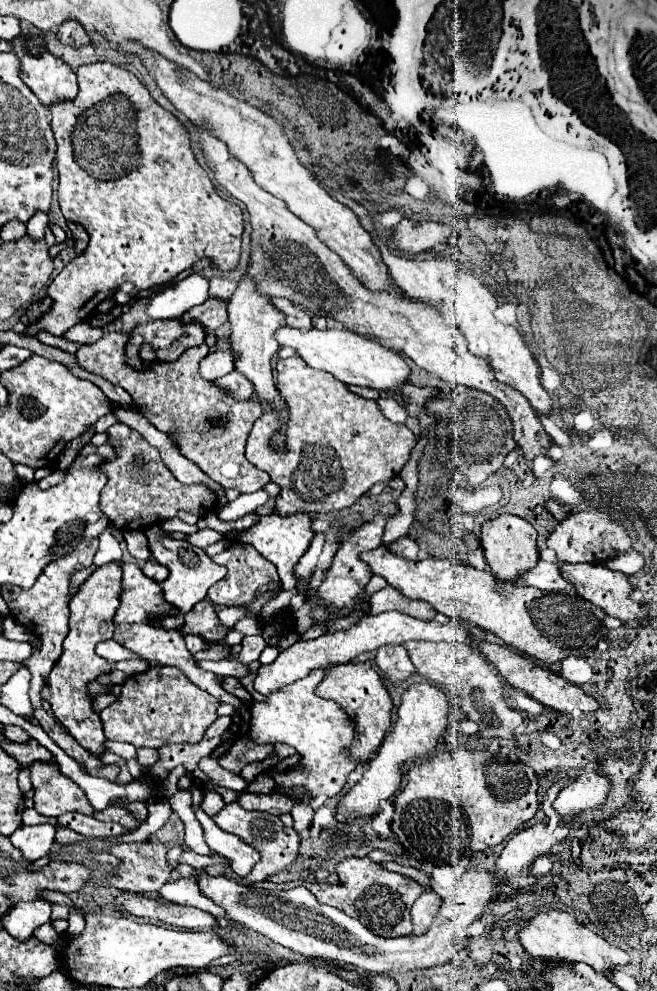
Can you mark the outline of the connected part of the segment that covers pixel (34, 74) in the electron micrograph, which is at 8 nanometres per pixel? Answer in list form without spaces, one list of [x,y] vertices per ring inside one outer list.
[[[12,38],[12,54],[18,56],[22,64],[20,78],[28,84],[28,88],[42,100],[44,106],[50,106],[58,100],[72,100],[78,94],[78,82],[74,70],[56,58],[48,50],[40,54],[32,54],[28,50],[26,38]]]

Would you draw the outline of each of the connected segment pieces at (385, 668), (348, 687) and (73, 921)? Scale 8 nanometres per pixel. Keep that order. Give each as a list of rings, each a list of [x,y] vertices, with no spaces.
[[[382,646],[376,650],[376,662],[390,682],[402,682],[410,678],[416,670],[410,654],[404,646]]]
[[[348,662],[342,666],[328,668],[324,680],[318,684],[316,692],[320,692],[322,698],[340,698],[340,708],[348,712],[348,716],[356,724],[356,734],[350,748],[346,748],[348,756],[352,756],[358,764],[370,762],[374,754],[378,752],[378,746],[382,746],[384,734],[390,728],[390,710],[392,700],[388,696],[388,690],[382,684],[382,676],[372,668],[370,662]]]
[[[70,906],[68,934],[80,934],[84,930],[84,912],[78,906]]]

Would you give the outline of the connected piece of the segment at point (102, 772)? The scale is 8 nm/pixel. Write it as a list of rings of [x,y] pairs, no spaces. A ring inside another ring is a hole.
[[[109,764],[104,766],[104,768],[88,770],[88,773],[92,774],[92,776],[106,778],[108,780],[112,780],[112,782],[115,782],[117,780],[119,771],[120,769],[117,764]]]

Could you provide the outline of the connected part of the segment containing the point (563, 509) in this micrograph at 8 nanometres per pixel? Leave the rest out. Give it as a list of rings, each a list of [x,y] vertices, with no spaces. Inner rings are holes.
[[[548,500],[548,502],[546,502],[546,508],[548,508],[548,512],[550,512],[556,520],[564,520],[564,518],[568,516],[568,512],[570,512],[570,506],[562,506],[562,504],[558,504],[556,500]]]

